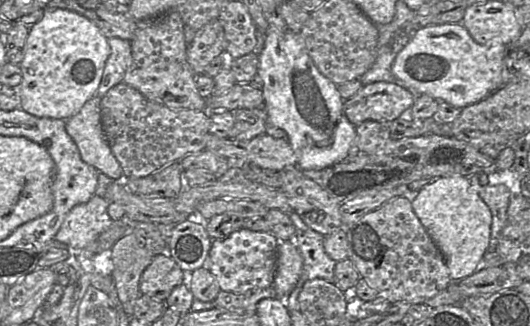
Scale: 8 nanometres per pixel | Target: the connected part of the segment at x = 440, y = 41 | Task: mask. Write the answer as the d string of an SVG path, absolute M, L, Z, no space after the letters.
M446 23L446 24L434 24L417 30L409 39L407 44L402 48L402 50L397 54L394 63L392 65L392 74L396 78L399 84L405 84L412 91L417 94L426 94L432 96L437 101L446 101L447 103L463 109L469 105L480 102L487 96L497 91L503 86L503 64L504 59L507 55L507 47L504 44L492 44L492 45L480 45L474 41L468 30L461 23Z

